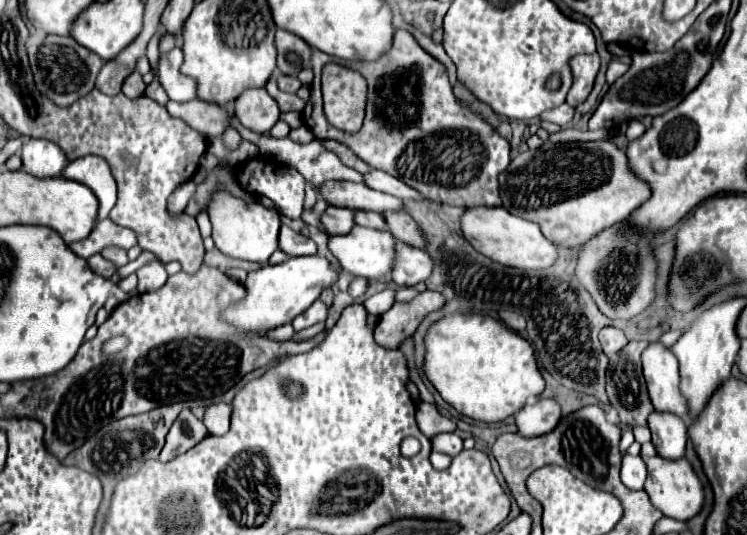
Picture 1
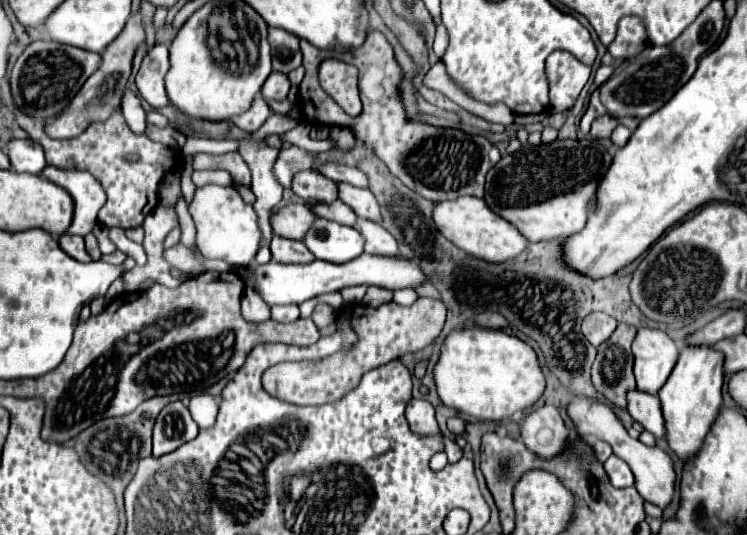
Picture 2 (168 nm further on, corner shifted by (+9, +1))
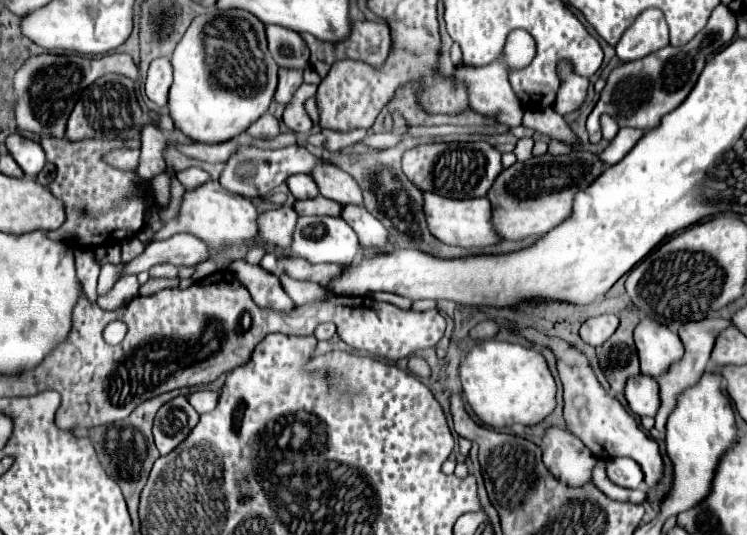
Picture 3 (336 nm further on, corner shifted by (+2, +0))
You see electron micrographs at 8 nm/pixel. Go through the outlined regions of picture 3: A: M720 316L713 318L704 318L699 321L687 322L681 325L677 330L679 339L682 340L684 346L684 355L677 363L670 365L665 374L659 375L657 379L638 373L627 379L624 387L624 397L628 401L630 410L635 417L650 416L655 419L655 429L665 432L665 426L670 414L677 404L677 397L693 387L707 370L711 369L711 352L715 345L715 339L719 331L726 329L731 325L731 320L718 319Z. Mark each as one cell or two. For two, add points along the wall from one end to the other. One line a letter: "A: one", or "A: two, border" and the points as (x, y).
A: two, border (657, 379), (659, 402), (654, 417)

